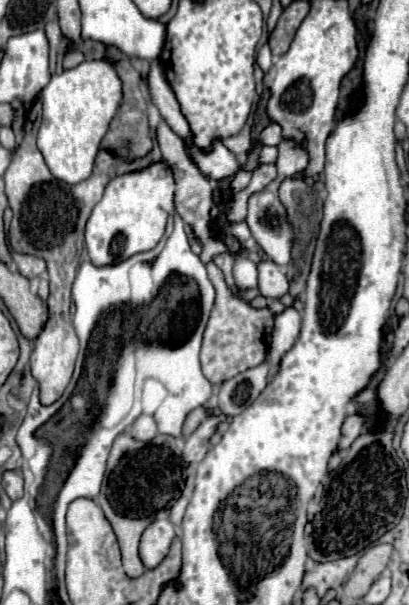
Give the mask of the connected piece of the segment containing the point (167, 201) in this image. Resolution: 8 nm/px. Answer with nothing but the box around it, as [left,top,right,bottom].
[84,162,174,266]

